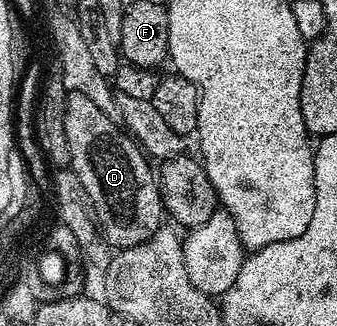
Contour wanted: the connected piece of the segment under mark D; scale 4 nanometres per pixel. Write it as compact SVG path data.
M74 93L68 94L65 105L65 137L69 141L70 170L75 171L81 185L85 185L85 193L89 193L89 201L95 206L95 220L99 222L103 236L112 248L141 245L141 241L153 237L153 233L157 233L157 229L164 226L165 212L163 198L159 192L159 180L153 167L150 167L152 164L143 148L112 116L97 109L97 104L89 101L89 97Z

